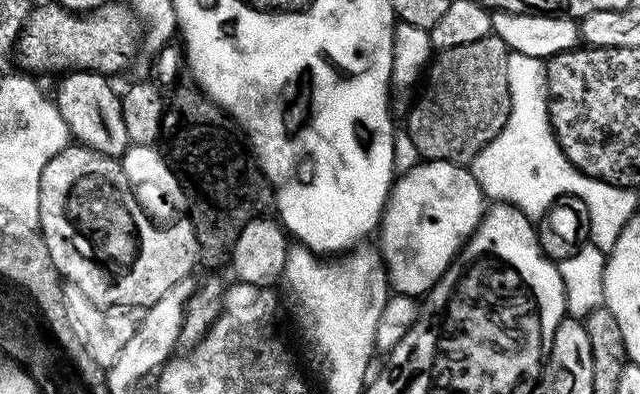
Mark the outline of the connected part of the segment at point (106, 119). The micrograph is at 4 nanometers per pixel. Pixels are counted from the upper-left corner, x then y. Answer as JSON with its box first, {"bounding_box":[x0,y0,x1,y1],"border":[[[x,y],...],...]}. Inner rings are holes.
{"bounding_box":[53,71,129,158],"border":[[[68,71],[64,75],[63,81],[59,84],[59,89],[56,90],[55,96],[53,92],[53,103],[59,109],[61,118],[65,122],[68,133],[72,137],[75,136],[80,145],[84,148],[92,148],[94,152],[100,152],[103,156],[110,156],[112,158],[122,157],[123,153],[129,147],[129,141],[126,134],[125,120],[122,118],[122,102],[120,100],[120,93],[114,92],[111,89],[112,82],[106,75],[96,74],[90,71]]]}

